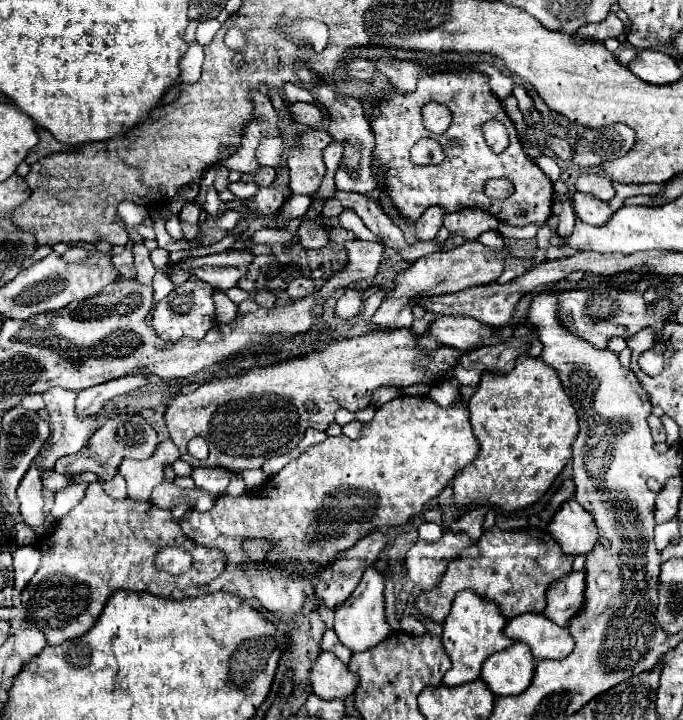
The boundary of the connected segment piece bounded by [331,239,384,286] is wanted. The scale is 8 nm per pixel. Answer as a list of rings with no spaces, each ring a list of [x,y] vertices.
[[[348,240],[345,247],[349,255],[348,265],[340,272],[334,272],[332,278],[345,278],[346,286],[351,282],[365,280],[374,285],[374,277],[381,261],[384,246],[378,242]]]

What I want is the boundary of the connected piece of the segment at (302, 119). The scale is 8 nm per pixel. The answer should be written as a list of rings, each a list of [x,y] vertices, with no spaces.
[[[295,102],[295,104],[289,106],[289,114],[295,122],[299,122],[303,126],[309,126],[309,128],[323,128],[323,124],[325,124],[325,116],[313,104]]]

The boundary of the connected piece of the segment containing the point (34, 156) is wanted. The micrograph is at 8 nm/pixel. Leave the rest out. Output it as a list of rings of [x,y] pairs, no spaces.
[[[37,126],[37,136],[39,136],[41,140],[37,142],[37,148],[29,150],[29,156],[25,158],[27,164],[35,164],[39,158],[43,158],[43,156],[47,156],[47,154],[61,152],[61,150],[69,150],[65,144],[61,144],[59,140],[55,140],[53,136],[49,136],[49,132],[47,132],[45,128],[41,128],[41,126]]]

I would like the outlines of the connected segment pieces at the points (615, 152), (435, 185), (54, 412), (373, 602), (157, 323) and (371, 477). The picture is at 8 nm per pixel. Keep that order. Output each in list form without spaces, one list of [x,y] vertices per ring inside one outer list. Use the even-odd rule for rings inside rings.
[[[613,124],[599,130],[585,130],[577,138],[573,162],[579,166],[595,166],[625,156],[635,142],[635,132],[625,124]]]
[[[437,72],[437,74],[423,74],[419,78],[419,86],[411,94],[403,94],[397,90],[389,90],[387,96],[375,104],[371,112],[371,128],[375,130],[375,150],[373,150],[373,172],[377,176],[375,162],[381,160],[387,166],[385,182],[387,192],[395,204],[395,208],[411,222],[415,222],[425,208],[429,206],[443,206],[447,212],[455,212],[459,208],[483,208],[491,212],[499,220],[507,220],[511,226],[525,226],[525,224],[543,224],[551,214],[553,204],[553,182],[545,176],[545,172],[525,154],[519,134],[501,108],[501,102],[491,94],[489,80],[485,74],[479,72]],[[427,102],[439,102],[451,110],[453,122],[441,136],[423,128],[421,122],[421,108]],[[487,120],[499,120],[505,124],[509,132],[509,146],[505,152],[495,154],[481,132],[481,126]],[[421,138],[439,140],[445,160],[439,166],[415,166],[409,158],[409,150]],[[507,178],[513,182],[515,192],[505,200],[491,200],[485,196],[487,180]]]
[[[51,388],[43,394],[45,408],[53,422],[53,434],[49,438],[47,452],[39,460],[39,468],[53,468],[55,460],[67,454],[79,452],[85,442],[91,438],[103,416],[85,416],[79,418],[75,412],[77,393],[63,388]]]
[[[371,566],[359,586],[351,592],[351,596],[339,606],[335,608],[335,634],[341,640],[343,646],[347,646],[351,652],[365,652],[373,646],[377,646],[381,640],[385,640],[393,630],[389,628],[387,620],[385,620],[385,606],[383,606],[383,576]]]
[[[189,278],[185,284],[177,286],[167,298],[163,298],[153,316],[153,328],[157,336],[165,342],[175,342],[183,336],[189,338],[203,338],[209,328],[215,326],[215,304],[213,304],[213,288],[205,284],[203,280]]]
[[[399,396],[377,408],[359,440],[349,440],[347,436],[327,438],[273,474],[263,490],[247,490],[241,496],[217,496],[209,512],[191,510],[179,524],[193,542],[205,548],[221,548],[227,556],[227,566],[241,566],[245,558],[245,540],[269,540],[269,544],[277,548],[277,556],[285,556],[285,560],[297,564],[297,574],[301,578],[315,580],[339,552],[353,548],[355,542],[375,528],[399,526],[419,514],[425,504],[429,504],[453,476],[477,456],[477,452],[479,442],[471,432],[469,412],[459,402],[451,408],[441,408],[429,398]]]

